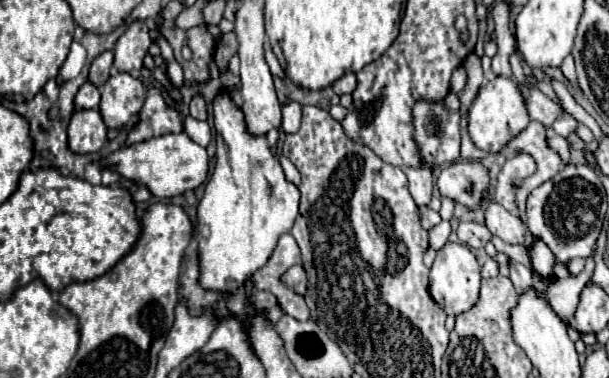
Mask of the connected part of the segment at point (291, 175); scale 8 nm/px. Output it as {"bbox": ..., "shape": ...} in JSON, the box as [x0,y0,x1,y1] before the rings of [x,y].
{"bbox":[279,155,301,186],"shape":[[[284,155],[279,156],[279,161],[281,163],[286,178],[290,182],[294,183],[296,186],[299,186],[301,183],[301,176],[296,167]]]}

